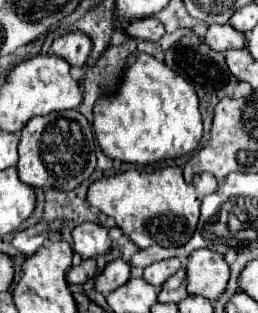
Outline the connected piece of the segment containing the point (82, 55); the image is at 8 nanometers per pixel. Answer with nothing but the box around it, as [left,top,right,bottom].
[52,32,92,68]

